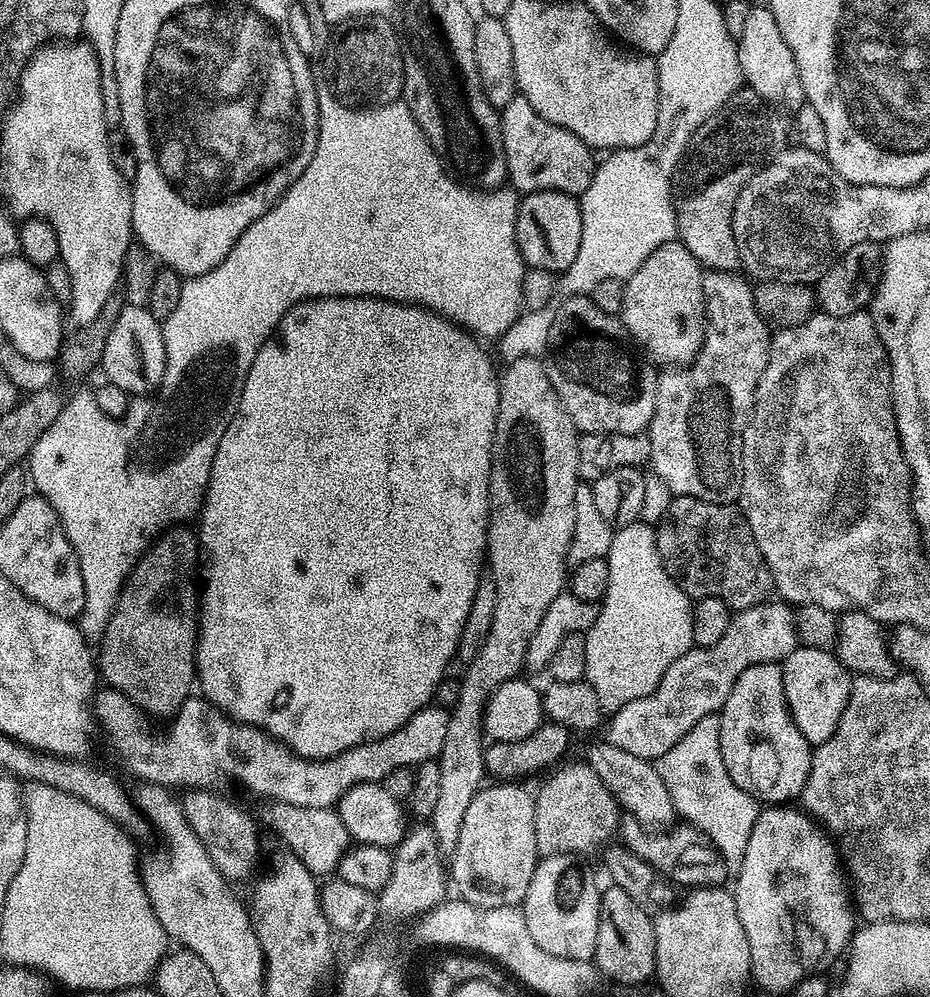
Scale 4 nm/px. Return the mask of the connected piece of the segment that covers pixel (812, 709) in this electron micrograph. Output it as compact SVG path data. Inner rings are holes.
M797 646L782 661L784 669L784 693L792 721L798 726L802 738L810 745L826 742L834 730L838 730L838 722L842 718L842 710L846 710L846 702L850 698L850 690L854 679L853 673L841 662L839 656L826 650Z

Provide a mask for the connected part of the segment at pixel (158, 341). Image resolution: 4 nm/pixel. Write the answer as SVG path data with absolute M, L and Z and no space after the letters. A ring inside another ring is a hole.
M125 303L110 329L104 353L99 360L99 367L104 368L103 379L139 398L145 394L155 393L165 366L166 346L161 321L156 320L154 314L148 312L147 307L139 308Z

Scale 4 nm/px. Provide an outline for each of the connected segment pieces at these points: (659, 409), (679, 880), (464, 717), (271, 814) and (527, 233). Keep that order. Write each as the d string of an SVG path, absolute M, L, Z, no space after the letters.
M711 270L704 272L704 277L702 278L704 341L700 347L700 352L692 359L692 363L690 364L661 371L656 381L656 405L654 406L652 422L646 429L650 438L650 450L652 451L650 468L653 473L660 476L661 482L669 489L673 497L689 496L690 498L698 498L706 502L714 502L715 504L732 504L740 499L740 487L742 486L740 437L744 431L746 410L751 409L752 402L756 398L756 387L766 370L766 362L770 354L770 346L772 345L772 336L770 335L768 323L764 321L762 314L758 314L758 306L754 302L753 285L751 283L748 285L747 282L749 283L743 275L736 272L713 272Z
M627 814L621 815L619 820L618 836L624 847L638 854L638 858L645 860L665 881L681 889L684 887L684 890L691 890L719 888L725 883L724 879L729 879L730 873L722 854L708 841L706 834L702 834L702 830L698 830L693 824L680 822L671 832L672 836L664 836L668 834L649 830L642 822L638 822L638 818Z
M527 356L511 361L507 365L505 372L499 373L500 397L498 398L498 414L496 415L496 433L492 439L492 469L490 470L490 482L488 483L488 546L486 549L486 568L490 573L490 578L496 587L496 601L494 602L494 622L490 626L490 634L486 642L482 642L482 650L478 658L474 658L463 669L464 676L459 677L460 689L458 690L458 702L448 712L448 725L446 726L446 742L442 742L438 761L440 763L441 777L439 779L438 802L434 805L434 810L430 817L430 827L434 830L434 838L438 838L438 846L441 853L450 854L458 846L458 834L462 834L462 821L466 819L466 810L470 802L474 802L476 793L480 791L486 780L484 770L484 750L486 747L486 737L484 735L484 707L488 705L488 699L498 690L498 686L505 684L507 680L517 679L525 671L524 659L526 658L526 646L530 646L530 638L534 638L534 630L538 630L539 623L542 622L546 609L550 607L550 602L558 598L561 592L566 588L566 561L568 559L568 547L570 538L574 532L574 494L578 483L578 442L580 436L554 386L550 382L548 372L544 368L543 359Z
M279 802L271 807L268 812L269 826L284 839L285 846L304 863L301 865L307 871L317 878L324 878L339 869L340 859L350 847L350 837L339 811L332 808L303 808Z
M529 192L519 201L516 210L516 241L520 257L528 268L563 274L578 258L578 246L582 246L582 214L580 202L575 196L564 192Z

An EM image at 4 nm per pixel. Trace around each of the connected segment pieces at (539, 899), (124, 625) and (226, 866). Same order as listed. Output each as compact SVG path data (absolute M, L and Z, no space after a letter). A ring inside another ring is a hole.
M545 855L537 863L534 878L530 878L530 890L526 890L522 911L530 930L530 938L534 938L534 942L538 942L546 954L591 961L595 957L598 942L601 889L596 888L594 881L584 880L576 892L576 901L560 900L560 895L572 884L571 878L564 876L568 872L568 862L570 860L567 855Z
M173 526L160 533L155 540L149 543L145 548L143 556L137 560L132 572L128 575L124 582L124 588L120 591L120 597L116 599L116 607L112 609L112 617L110 622L104 628L104 635L99 637L100 652L98 648L98 672L102 677L103 683L107 687L118 690L122 694L126 694L126 698L130 702L134 702L140 708L143 708L149 717L165 716L171 718L176 715L176 710L189 699L188 692L197 683L196 679L196 637L198 635L198 584L192 579L196 576L196 552L201 551L200 541L197 533L188 529L188 526Z
M188 790L183 793L186 822L190 822L198 842L202 842L206 854L210 854L210 862L214 862L224 879L229 882L244 880L258 860L256 824L246 813L208 791L212 790Z

